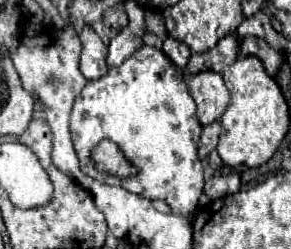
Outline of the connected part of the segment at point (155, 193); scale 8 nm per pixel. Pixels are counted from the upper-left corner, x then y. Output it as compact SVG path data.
M143 46L139 48L129 60L125 60L119 68L111 68L107 76L99 78L97 82L91 80L87 86L81 90L81 94L75 100L73 112L71 112L71 134L73 134L73 144L81 160L81 170L107 184L121 184L121 178L109 176L107 172L99 172L93 166L91 160L91 150L101 142L101 140L111 140L119 146L123 156L139 170L133 174L133 192L139 196L145 196L149 200L161 198L165 200L175 214L189 216L198 207L199 196L204 189L204 169L199 156L197 156L197 142L201 136L201 124L195 116L195 102L185 86L183 72L157 48Z

